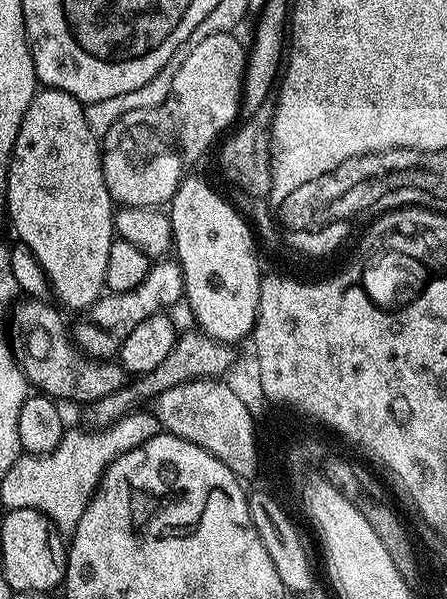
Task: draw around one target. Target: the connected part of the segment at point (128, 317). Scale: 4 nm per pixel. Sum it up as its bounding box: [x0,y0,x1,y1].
[73,257,183,360]

